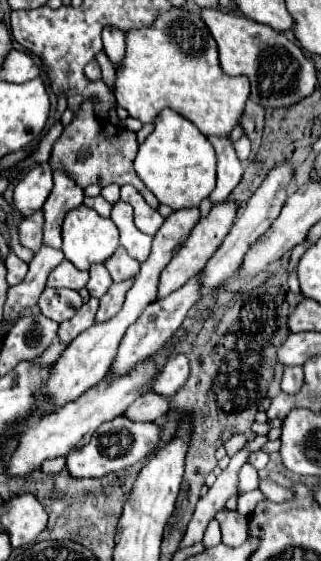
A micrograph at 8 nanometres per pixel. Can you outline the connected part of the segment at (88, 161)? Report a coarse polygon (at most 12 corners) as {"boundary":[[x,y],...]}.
{"boundary":[[85,100],[53,146],[51,168],[81,186],[131,184],[135,132],[99,120]]}

